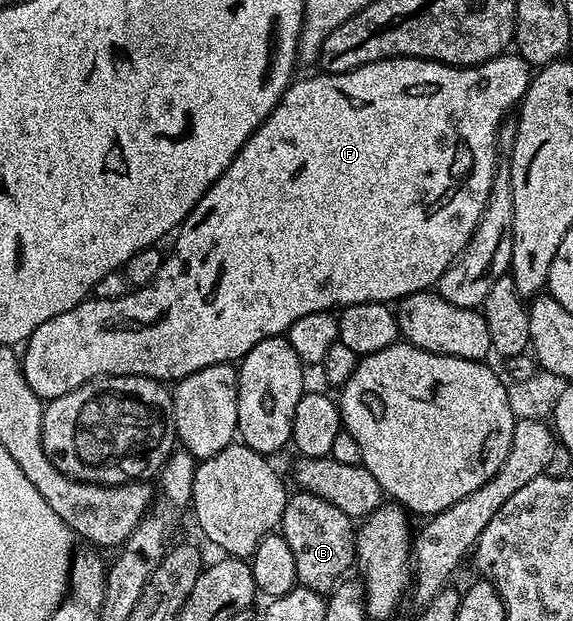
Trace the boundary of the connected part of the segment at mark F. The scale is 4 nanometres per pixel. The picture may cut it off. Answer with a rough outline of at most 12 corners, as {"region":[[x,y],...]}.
{"region":[[532,67],[299,77],[49,400],[437,287]]}

